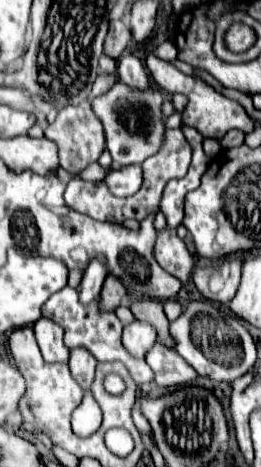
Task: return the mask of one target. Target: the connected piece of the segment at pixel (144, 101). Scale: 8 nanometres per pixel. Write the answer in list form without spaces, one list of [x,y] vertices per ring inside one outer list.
[[[116,83],[106,95],[100,95],[92,101],[94,115],[102,121],[106,133],[106,147],[114,157],[116,167],[140,165],[146,157],[156,153],[164,137],[164,117],[160,111],[164,97],[160,89],[152,91],[130,91],[124,83]]]

